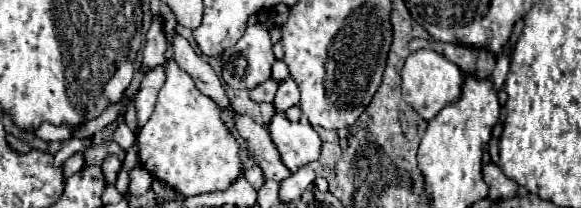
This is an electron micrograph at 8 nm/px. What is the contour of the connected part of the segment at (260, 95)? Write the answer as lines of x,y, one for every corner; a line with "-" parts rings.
269,78
263,84
259,84
255,90
251,90
249,94
251,94
251,98
255,102
273,102
277,88
279,88
279,82
273,80
273,78

